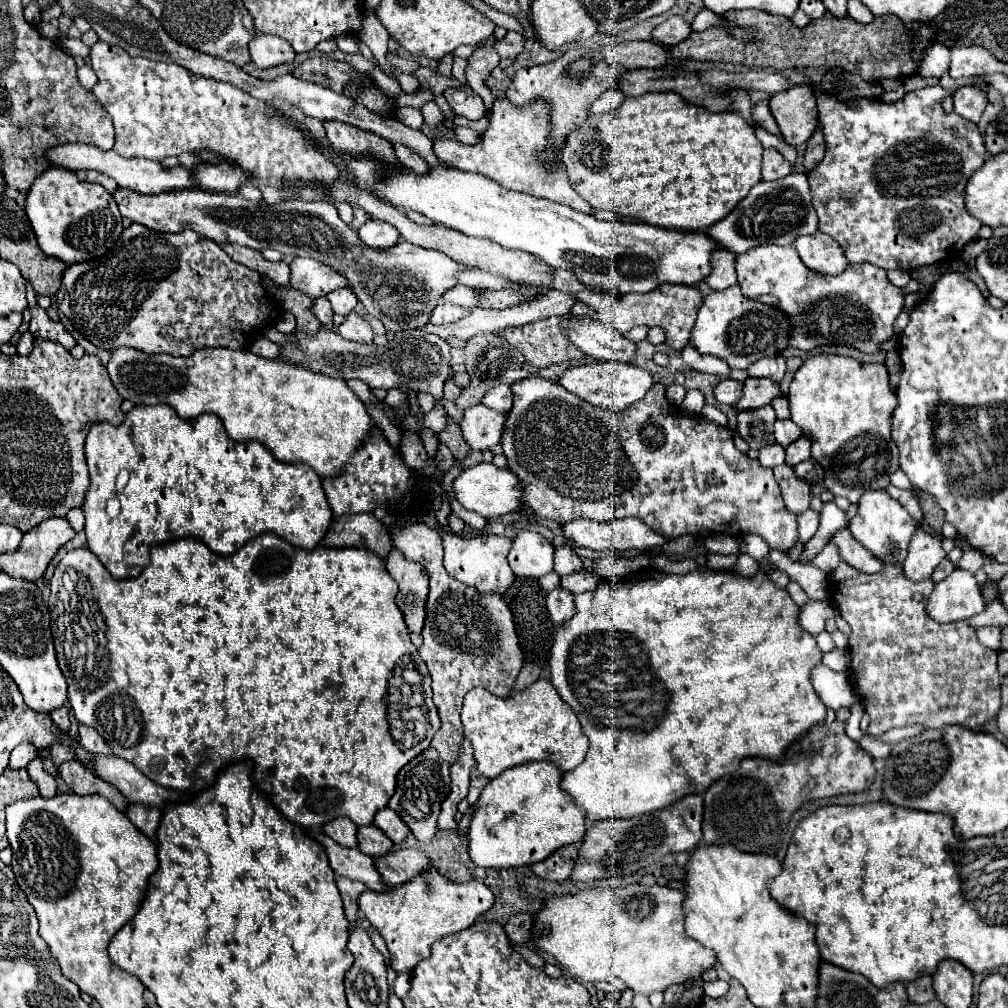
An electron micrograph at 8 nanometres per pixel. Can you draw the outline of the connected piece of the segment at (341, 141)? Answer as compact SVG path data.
M324 121L324 129L334 151L352 155L374 155L390 165L400 165L396 155L392 155L392 143L374 133L362 131L342 121Z

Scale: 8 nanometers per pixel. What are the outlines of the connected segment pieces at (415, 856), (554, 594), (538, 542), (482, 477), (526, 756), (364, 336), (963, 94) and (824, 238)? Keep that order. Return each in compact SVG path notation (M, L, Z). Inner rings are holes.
M400 849L376 859L376 867L384 875L384 883L398 887L428 871L432 861L420 849Z
M556 587L548 593L546 607L548 607L552 623L560 625L574 615L574 595L570 591L564 591L562 587Z
M522 529L512 543L508 563L518 577L542 577L552 571L554 547L552 543L530 529Z
M480 463L476 467L464 469L464 473L454 481L454 491L456 491L456 499L464 509L474 511L486 519L520 511L522 495L524 495L524 487L520 479L510 469L500 469L492 463Z
M538 679L506 699L492 695L484 687L472 689L464 697L462 725L464 737L472 743L476 767L488 779L528 761L552 761L566 773L576 769L588 751L588 739L582 735L574 711L560 699L548 679Z
M352 311L344 319L344 323L338 327L338 333L348 341L358 341L358 343L372 343L374 339L374 331L370 323L364 317L360 317L356 311Z
M960 87L952 93L952 99L954 99L954 113L958 113L960 117L972 121L972 123L978 123L988 101L986 101L986 95L976 89L976 87Z
M816 231L812 235L804 235L794 241L794 247L802 259L802 263L824 275L840 275L848 261L842 253L842 247L822 231Z

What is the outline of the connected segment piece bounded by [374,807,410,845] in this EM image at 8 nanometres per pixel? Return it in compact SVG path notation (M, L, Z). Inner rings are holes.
M384 807L384 809L380 809L380 811L376 813L374 825L376 825L382 833L386 833L388 839L390 839L392 843L396 843L396 845L402 843L402 841L406 839L406 835L410 833L410 831L404 827L402 819L400 819L390 807Z

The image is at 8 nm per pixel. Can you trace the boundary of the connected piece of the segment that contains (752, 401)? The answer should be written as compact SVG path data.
M748 377L744 381L744 395L742 399L734 405L734 409L738 411L746 411L746 409L758 409L764 405L770 405L774 397L780 397L780 383L772 381L772 379L752 379Z

